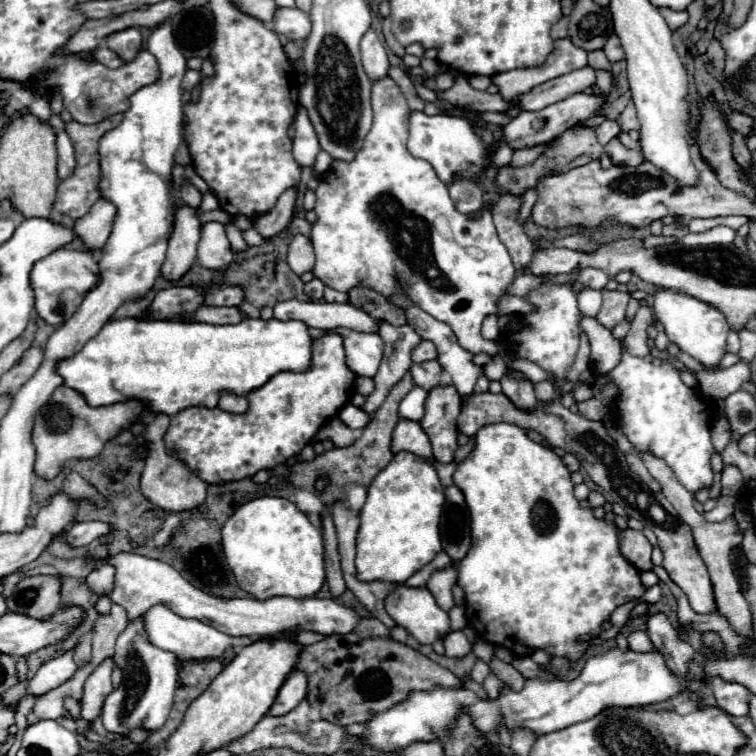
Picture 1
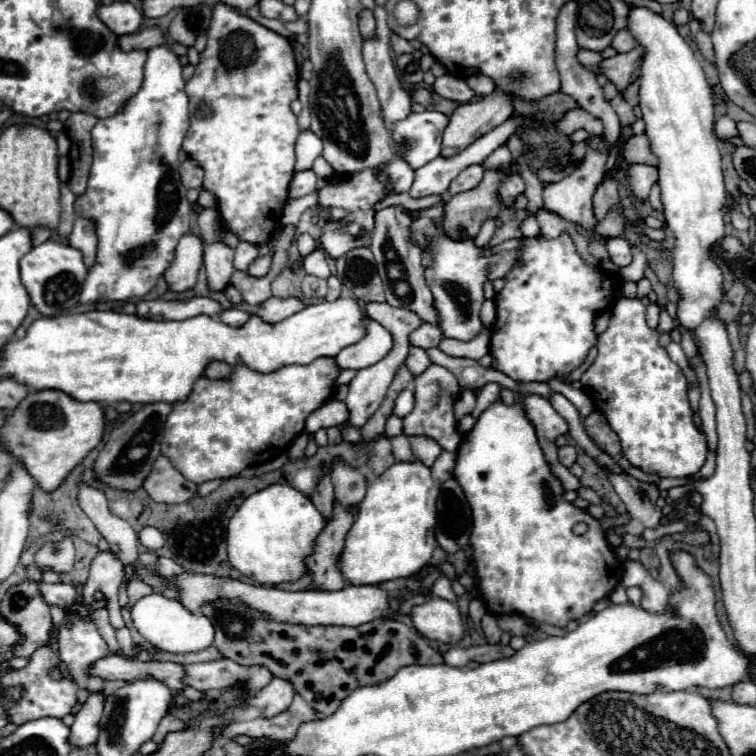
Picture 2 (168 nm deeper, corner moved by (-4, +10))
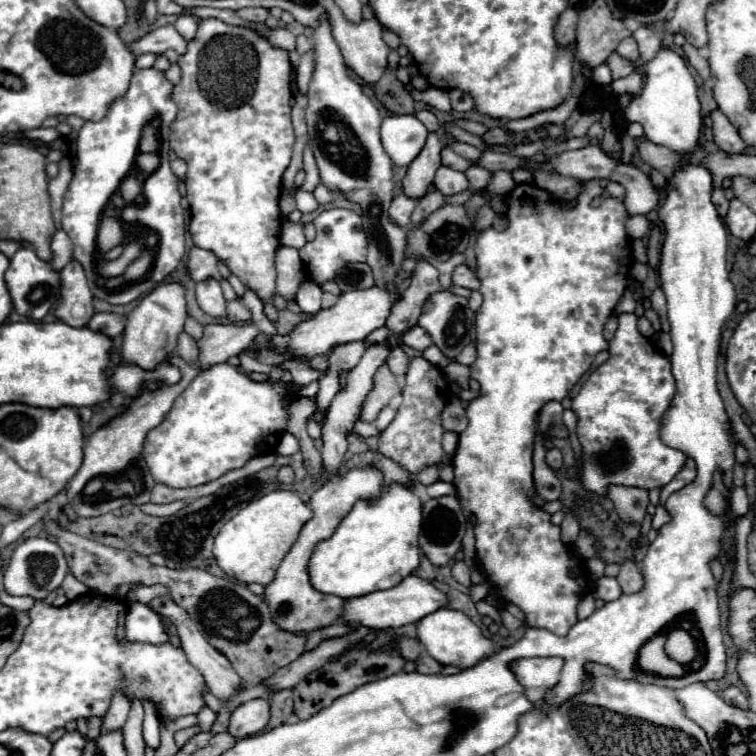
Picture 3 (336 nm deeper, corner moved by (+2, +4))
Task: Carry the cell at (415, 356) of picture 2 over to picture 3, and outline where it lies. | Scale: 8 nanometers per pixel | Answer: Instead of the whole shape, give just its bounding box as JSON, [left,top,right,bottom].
[388,346,410,376]

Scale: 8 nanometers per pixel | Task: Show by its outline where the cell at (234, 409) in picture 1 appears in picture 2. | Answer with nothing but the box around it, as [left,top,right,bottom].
[204,360,232,378]

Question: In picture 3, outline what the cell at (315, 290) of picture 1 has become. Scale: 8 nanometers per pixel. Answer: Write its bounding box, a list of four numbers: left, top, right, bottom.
[296,280,322,314]

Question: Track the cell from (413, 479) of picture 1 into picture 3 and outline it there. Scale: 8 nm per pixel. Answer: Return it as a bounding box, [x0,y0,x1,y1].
[308,482,422,598]

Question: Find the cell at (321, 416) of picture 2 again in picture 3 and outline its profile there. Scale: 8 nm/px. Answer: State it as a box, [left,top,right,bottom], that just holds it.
[276,432,300,456]

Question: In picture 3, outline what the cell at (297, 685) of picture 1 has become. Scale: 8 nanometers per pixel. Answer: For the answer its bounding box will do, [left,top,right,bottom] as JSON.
[228,698,270,738]

